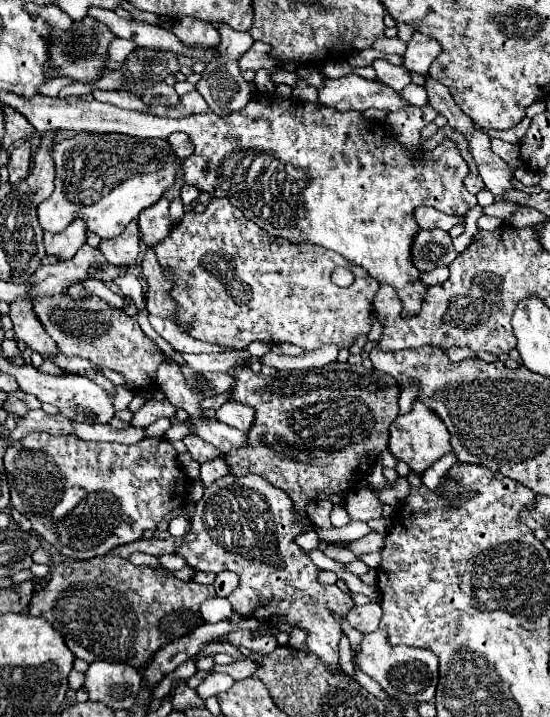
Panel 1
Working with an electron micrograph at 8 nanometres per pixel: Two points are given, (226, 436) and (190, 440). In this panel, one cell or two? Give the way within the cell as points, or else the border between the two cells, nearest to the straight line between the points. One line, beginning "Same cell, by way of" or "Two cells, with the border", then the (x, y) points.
Two cells, with the border (194, 434), (215, 446), (221, 451), (222, 455)

